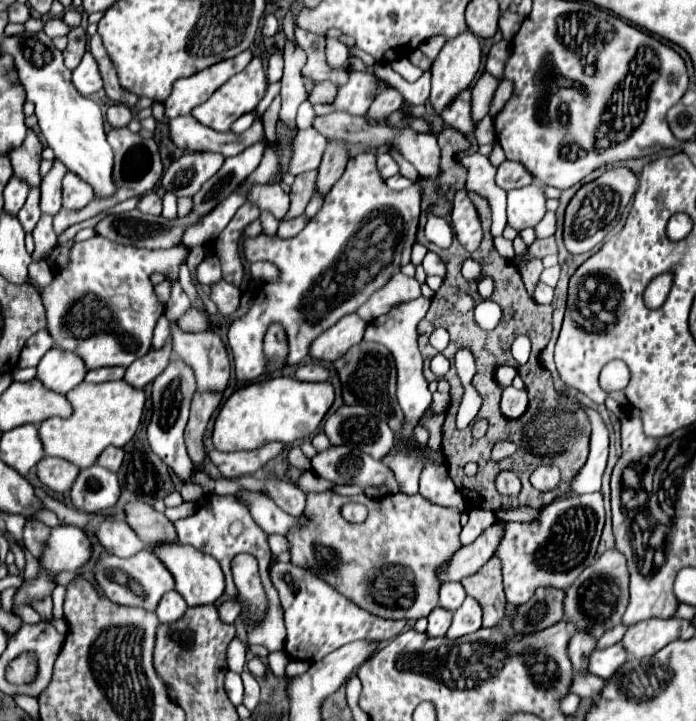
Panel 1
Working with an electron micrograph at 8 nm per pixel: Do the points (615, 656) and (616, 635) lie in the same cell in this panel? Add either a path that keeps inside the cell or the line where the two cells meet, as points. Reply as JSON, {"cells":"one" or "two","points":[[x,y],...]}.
{"cells":"two","points":[[596,648],[603,650],[604,648],[611,647],[611,645],[622,642]]}

